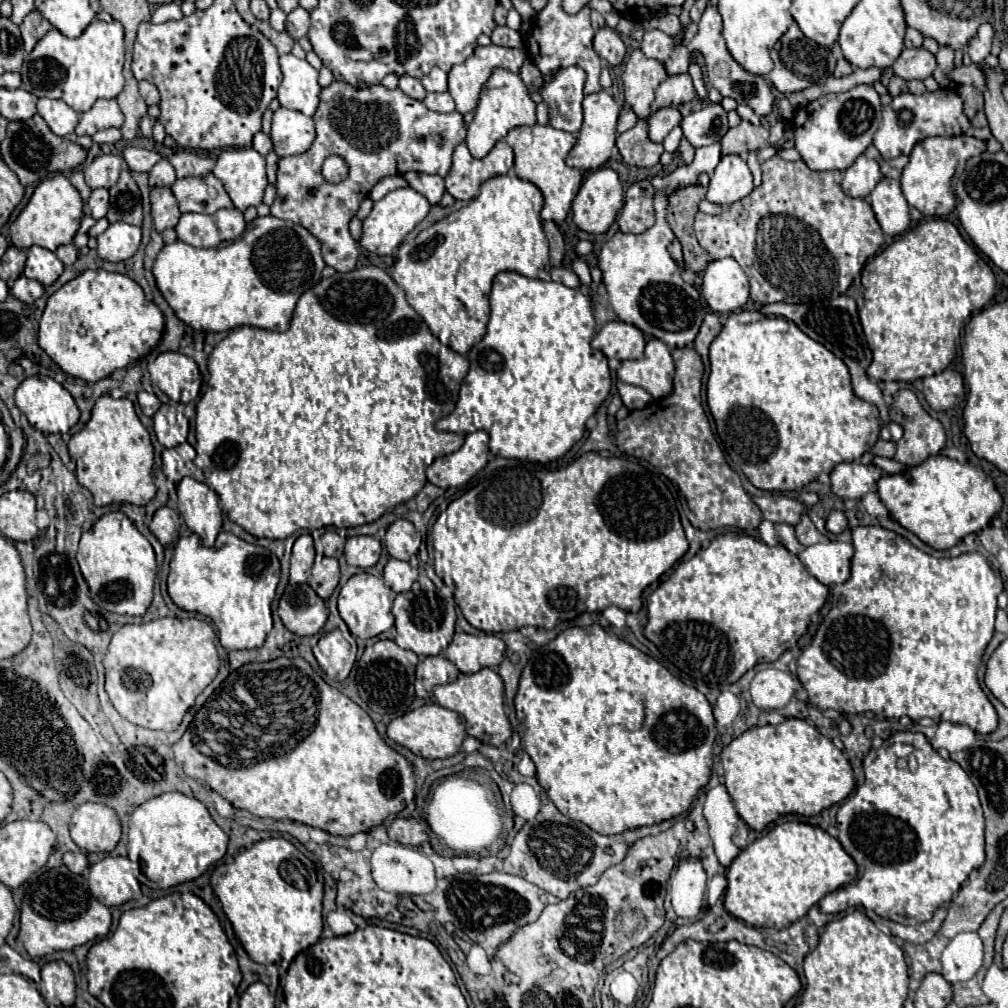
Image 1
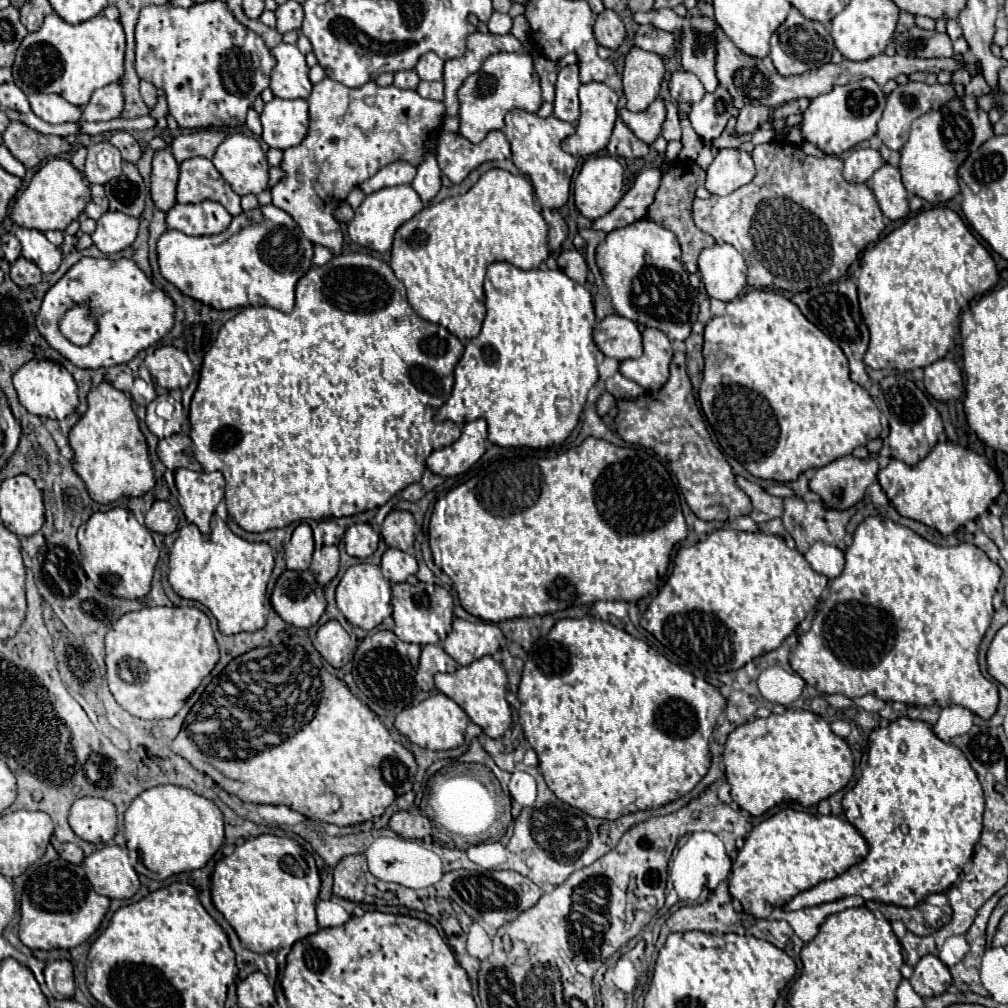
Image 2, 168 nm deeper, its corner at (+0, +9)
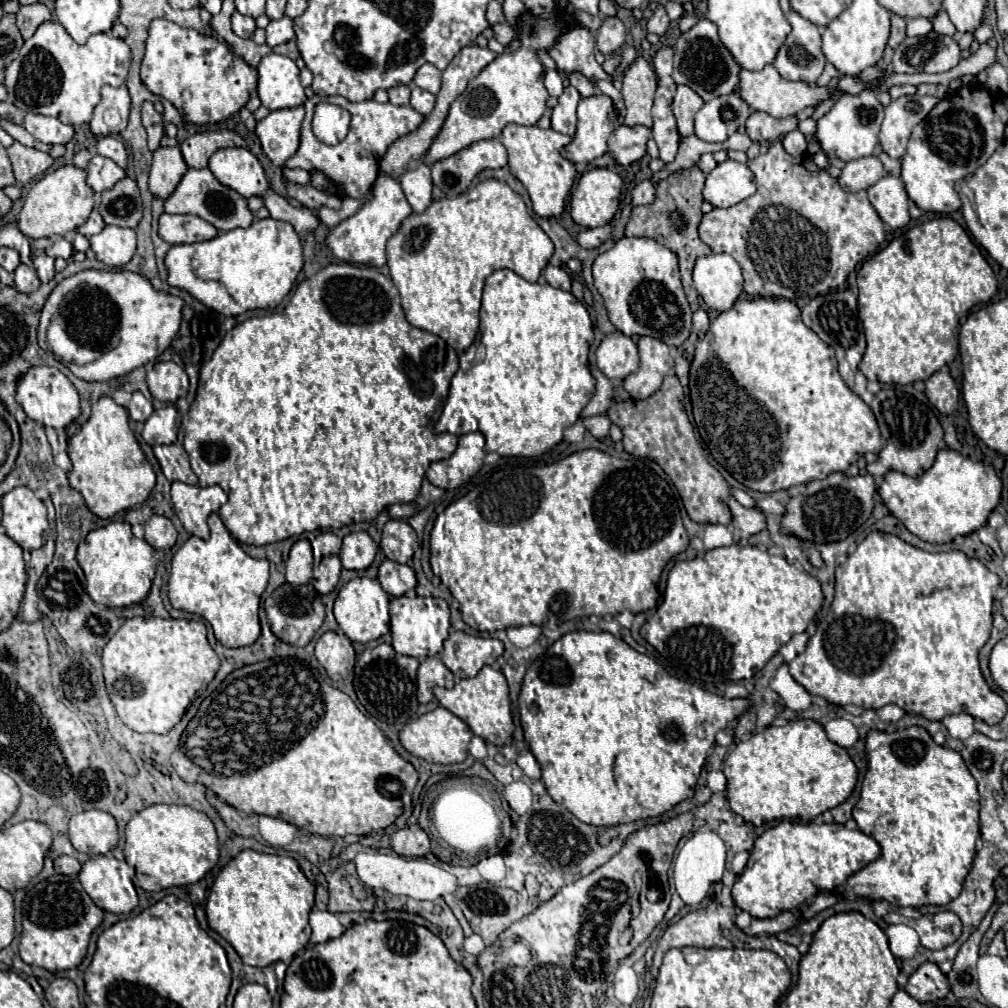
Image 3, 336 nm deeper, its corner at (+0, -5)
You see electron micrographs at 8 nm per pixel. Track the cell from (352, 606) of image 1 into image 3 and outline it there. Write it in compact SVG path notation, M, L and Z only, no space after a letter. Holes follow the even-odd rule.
M356 577L348 581L336 601L334 601L334 617L344 631L344 635L352 643L370 643L376 641L378 637L386 635L390 629L390 615L388 615L388 593L380 587L378 581L368 579L368 577Z

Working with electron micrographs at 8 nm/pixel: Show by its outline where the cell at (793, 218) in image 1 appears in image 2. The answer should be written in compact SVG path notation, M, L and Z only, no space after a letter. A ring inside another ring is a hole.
M770 141L764 145L756 145L752 151L752 159L756 165L756 177L736 189L734 193L726 195L726 197L718 197L718 195L710 195L708 199L694 199L694 223L698 229L702 229L704 233L712 235L716 239L716 243L730 243L734 245L746 259L746 267L748 267L748 285L754 289L774 289L774 291L788 291L788 293L800 293L800 291L808 291L812 287L818 287L822 283L830 283L830 281L838 281L848 267L858 259L858 255L866 249L866 245L874 243L880 233L884 231L884 215L874 199L874 193L862 183L862 185L852 185L848 181L844 181L842 177L842 159L836 155L826 155L826 157L812 157L812 155L804 155L798 147L792 147L788 141Z

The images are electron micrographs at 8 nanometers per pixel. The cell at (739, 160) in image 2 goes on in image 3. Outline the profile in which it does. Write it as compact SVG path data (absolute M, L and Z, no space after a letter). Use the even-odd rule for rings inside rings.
M726 159L718 163L708 175L704 185L704 199L714 207L732 207L742 199L756 193L754 173L738 161Z

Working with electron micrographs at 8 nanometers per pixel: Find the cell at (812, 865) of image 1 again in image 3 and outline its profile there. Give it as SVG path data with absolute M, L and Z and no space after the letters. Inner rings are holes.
M782 821L776 827L764 831L756 843L754 849L750 851L750 859L748 865L744 867L744 871L736 877L734 889L732 889L732 897L738 909L748 911L752 917L764 919L764 917L776 917L782 911L794 911L798 907L802 907L810 897L814 897L820 889L822 891L832 891L840 885L846 883L846 879L860 871L862 867L866 867L868 863L876 861L880 855L880 845L864 835L860 829L846 829L840 823L816 823Z

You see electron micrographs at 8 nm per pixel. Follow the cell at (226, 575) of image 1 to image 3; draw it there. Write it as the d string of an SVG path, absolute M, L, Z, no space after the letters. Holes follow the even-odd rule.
M218 513L208 517L210 539L190 537L172 557L168 597L172 607L204 617L224 647L246 647L260 635L258 607L268 583L268 561L246 555Z

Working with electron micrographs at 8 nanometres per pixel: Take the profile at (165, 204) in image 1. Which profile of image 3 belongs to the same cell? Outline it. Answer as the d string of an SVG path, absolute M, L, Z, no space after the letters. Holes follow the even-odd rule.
M158 147L154 151L150 169L150 191L156 197L166 199L176 189L176 183L180 183L186 171L188 165L182 157L180 147Z

